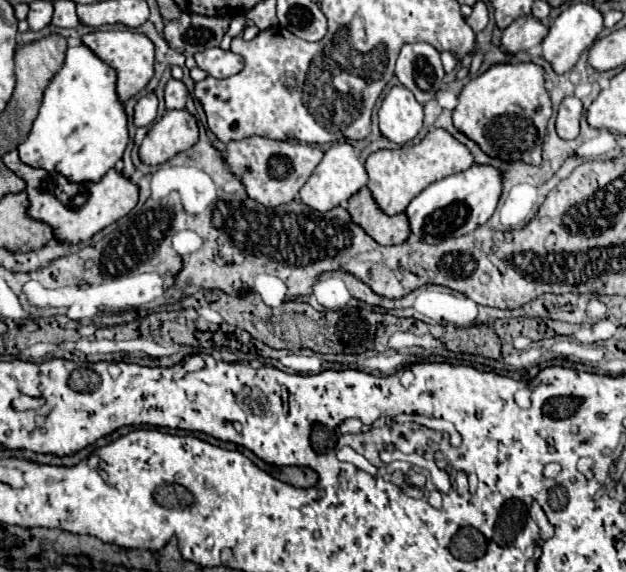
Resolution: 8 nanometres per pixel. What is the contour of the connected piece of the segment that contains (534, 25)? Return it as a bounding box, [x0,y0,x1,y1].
[501,16,549,52]

